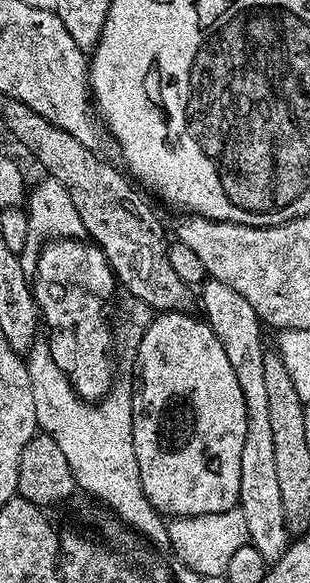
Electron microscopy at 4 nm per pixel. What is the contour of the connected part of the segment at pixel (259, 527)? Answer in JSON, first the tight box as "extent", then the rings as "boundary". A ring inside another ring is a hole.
{"extent":[200,280,292,563],"boundary":[[[203,280],[200,286],[200,305],[201,301],[204,320],[212,327],[216,339],[220,339],[220,347],[224,347],[228,363],[232,363],[236,379],[240,379],[240,389],[244,391],[244,403],[248,411],[248,431],[244,437],[244,451],[240,453],[240,495],[237,508],[244,515],[249,544],[254,545],[260,555],[264,555],[266,562],[273,563],[284,555],[292,535],[286,528],[284,499],[280,499],[280,486],[276,476],[272,426],[268,420],[268,395],[264,384],[264,355],[268,349],[267,346],[262,346],[264,326],[256,311],[252,311],[248,299],[244,299],[240,291],[232,291],[228,283]]]}

